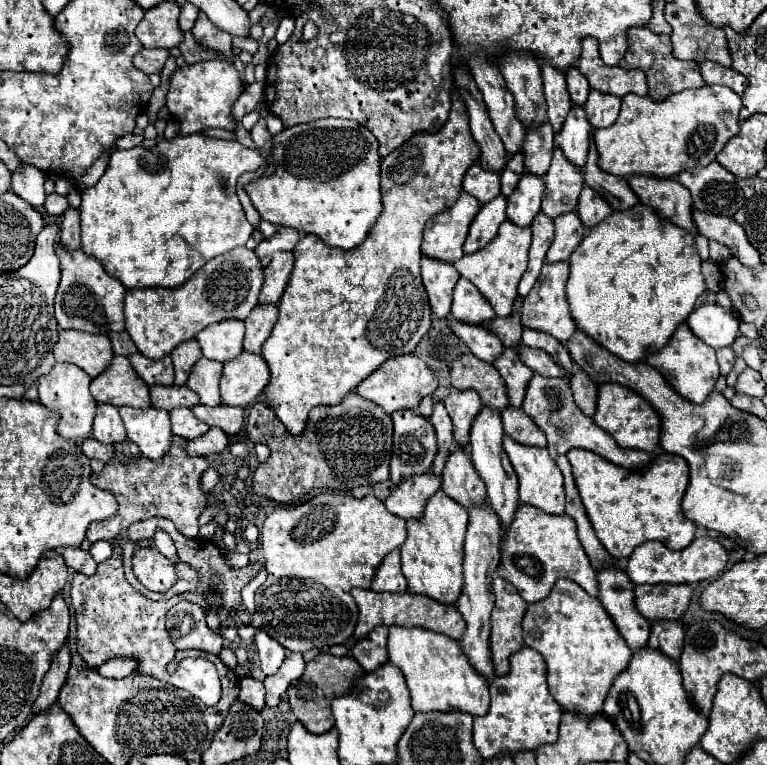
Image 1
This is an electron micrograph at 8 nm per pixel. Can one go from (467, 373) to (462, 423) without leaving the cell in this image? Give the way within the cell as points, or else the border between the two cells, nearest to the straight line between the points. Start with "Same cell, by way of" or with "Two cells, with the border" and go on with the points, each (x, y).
Two cells, with the border (452, 388), (461, 391), (475, 390), (478, 393), (480, 400), (482, 401), (483, 407)

